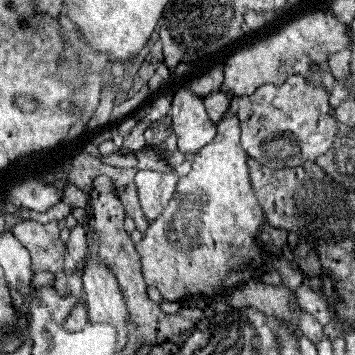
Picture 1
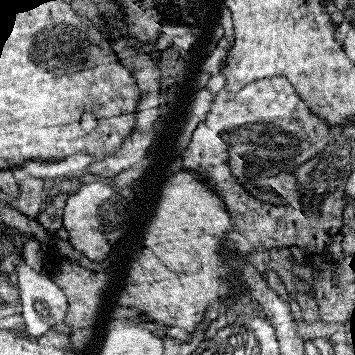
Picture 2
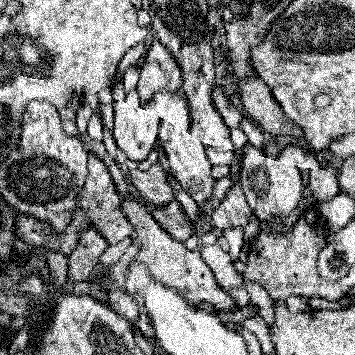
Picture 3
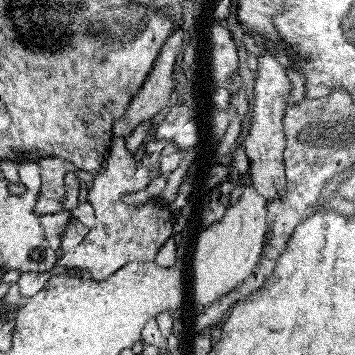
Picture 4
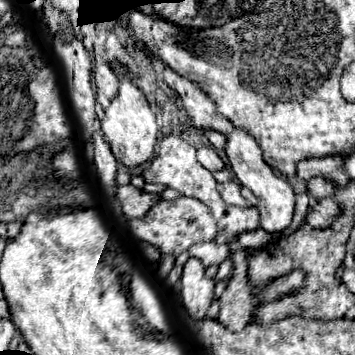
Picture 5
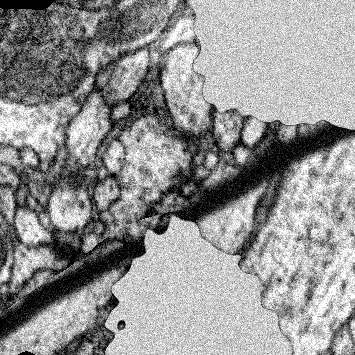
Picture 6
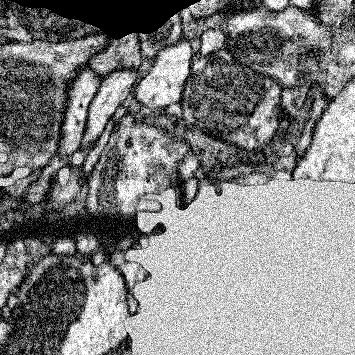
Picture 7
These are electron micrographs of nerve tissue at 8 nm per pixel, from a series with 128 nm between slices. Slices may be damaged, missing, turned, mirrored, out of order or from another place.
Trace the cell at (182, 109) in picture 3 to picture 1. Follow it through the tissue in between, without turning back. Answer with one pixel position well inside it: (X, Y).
(189, 119)

